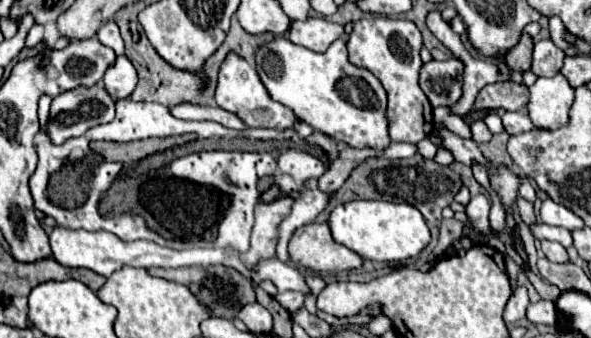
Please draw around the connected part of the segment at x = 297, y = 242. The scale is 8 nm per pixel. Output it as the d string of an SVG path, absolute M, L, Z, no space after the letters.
M309 223L295 229L289 239L289 257L293 265L311 271L349 271L363 263L363 259L333 241L327 223Z

